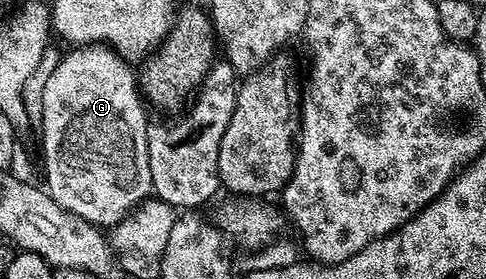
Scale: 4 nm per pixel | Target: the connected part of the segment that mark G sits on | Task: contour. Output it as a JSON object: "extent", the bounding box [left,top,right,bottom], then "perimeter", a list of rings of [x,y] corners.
{"extent":[42,45,154,229],"perimeter":[[[78,45],[67,51],[70,52],[51,69],[50,76],[47,77],[46,84],[42,87],[42,163],[46,166],[46,183],[44,182],[44,187],[66,211],[70,211],[84,221],[93,223],[99,229],[110,229],[133,211],[137,205],[151,198],[154,190],[152,173],[148,165],[147,108],[144,106],[144,99],[140,94],[135,72],[134,75],[130,72],[133,71],[131,64],[127,63],[125,59],[121,59],[111,47],[105,45]]]}

